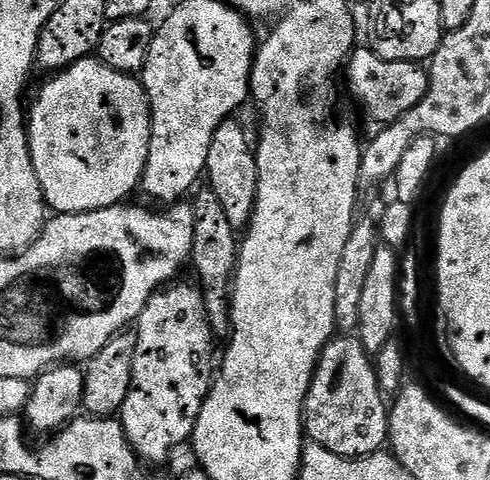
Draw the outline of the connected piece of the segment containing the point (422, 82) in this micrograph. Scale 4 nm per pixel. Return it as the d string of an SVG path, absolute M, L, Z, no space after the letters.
M354 47L353 55L344 69L344 79L349 79L349 92L357 99L359 107L365 111L365 128L369 136L387 130L412 110L427 94L429 84L428 71L418 62L387 62L373 52L372 47Z

